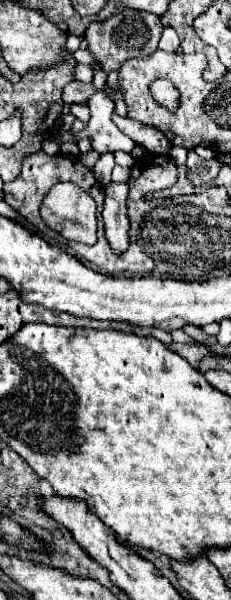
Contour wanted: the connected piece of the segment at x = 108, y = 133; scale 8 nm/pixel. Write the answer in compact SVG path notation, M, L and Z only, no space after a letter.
M78 49L74 53L74 59L82 61L86 65L92 65L92 69L94 69L94 81L92 83L96 85L96 95L90 97L90 101L88 101L88 107L92 111L92 119L88 121L86 129L78 133L74 142L77 143L83 138L90 139L92 149L100 155L102 153L114 153L114 151L130 153L136 143L130 137L126 137L110 119L110 115L114 111L114 103L102 91L106 85L106 73L94 65L94 59L90 57L90 53L86 53L86 49Z

